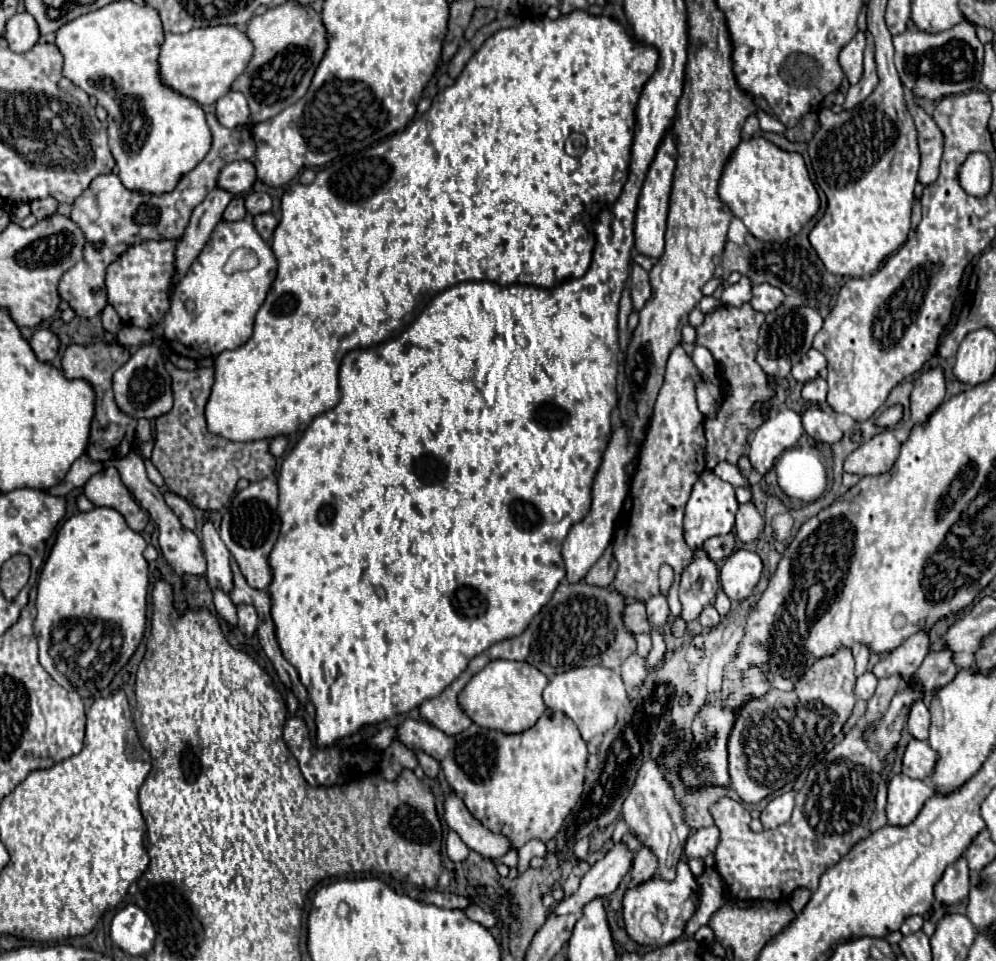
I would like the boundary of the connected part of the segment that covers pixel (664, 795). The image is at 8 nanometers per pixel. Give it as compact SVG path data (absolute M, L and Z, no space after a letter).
M651 756L651 760L641 764L635 776L635 784L627 800L623 802L623 818L629 824L629 828L639 836L639 840L657 854L659 874L665 880L673 880L675 866L683 854L683 846L691 828L685 824L685 810L675 798L675 792L665 778L665 772L659 764L659 756Z

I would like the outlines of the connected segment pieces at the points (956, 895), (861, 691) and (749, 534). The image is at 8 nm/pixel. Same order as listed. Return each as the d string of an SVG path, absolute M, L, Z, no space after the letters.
M961 856L943 872L941 880L937 882L935 900L937 900L937 906L955 904L967 898L967 894L969 894L969 868L967 868L965 856Z
M865 672L863 676L857 678L857 684L855 684L855 696L861 698L861 700L869 700L875 692L875 686L877 686L877 678L873 676L873 672Z
M753 502L739 504L735 530L737 530L737 536L741 538L741 542L753 542L759 538L759 534L763 530L763 518L757 512L757 508L753 506Z

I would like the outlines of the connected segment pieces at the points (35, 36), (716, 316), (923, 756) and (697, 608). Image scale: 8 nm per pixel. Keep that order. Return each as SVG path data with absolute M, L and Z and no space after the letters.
M17 12L9 22L7 22L7 32L5 38L9 42L9 48L13 52L27 52L31 50L37 40L39 40L39 26L35 24L35 18L29 12Z
M743 304L737 308L721 306L715 312L707 314L705 322L697 328L697 344L711 350L713 358L719 362L723 382L727 382L729 386L727 396L717 416L705 420L705 438L707 438L705 460L707 460L709 470L713 470L717 462L721 460L737 464L737 460L745 454L747 436L763 422L763 414L757 408L757 404L775 396L767 380L767 374L755 362L757 334L759 334L759 326L763 324L763 320L765 316L761 312L755 312L751 304Z
M911 740L903 754L903 774L925 780L931 776L937 762L937 752L925 740Z
M699 546L693 552L691 564L681 574L679 602L683 610L671 622L671 634L683 636L687 632L687 624L701 614L703 606L713 602L717 590L719 590L717 564L707 556L703 546Z

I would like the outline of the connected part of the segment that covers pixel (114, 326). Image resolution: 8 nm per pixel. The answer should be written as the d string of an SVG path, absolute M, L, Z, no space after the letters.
M107 304L107 308L101 312L101 320L103 320L103 328L105 328L107 332L111 332L113 336L125 326L123 320L119 318L119 314L115 312L115 308L109 306L109 304Z

